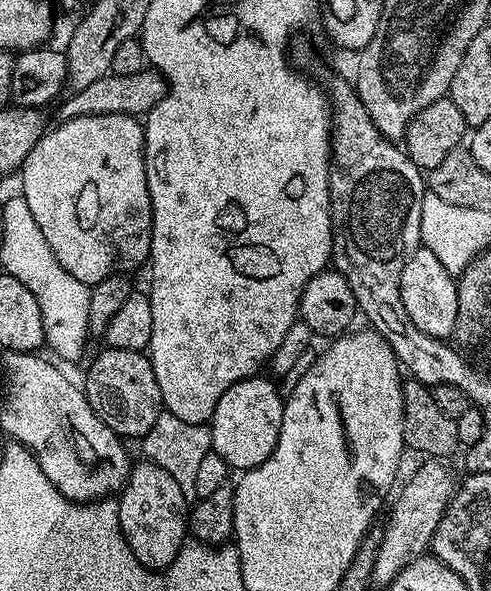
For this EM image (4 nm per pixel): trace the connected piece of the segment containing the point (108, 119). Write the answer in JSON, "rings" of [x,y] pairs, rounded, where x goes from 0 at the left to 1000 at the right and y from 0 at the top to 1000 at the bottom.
{"rings":[[[222,191],[220,195],[167,195],[147,201],[128,201],[122,215],[98,220],[67,245],[59,266],[51,266],[43,284],[47,296],[47,318],[43,328],[75,381],[84,387],[92,408],[100,408],[100,421],[108,421],[108,435],[124,442],[124,455],[132,462],[149,462],[157,475],[179,482],[206,477],[210,470],[234,465],[242,460],[273,462],[283,450],[297,447],[308,435],[308,389],[312,387],[312,367],[308,365],[308,335],[303,333],[303,313],[299,311],[299,288],[295,286],[295,259],[291,257],[291,208],[273,195],[240,195]]]}

